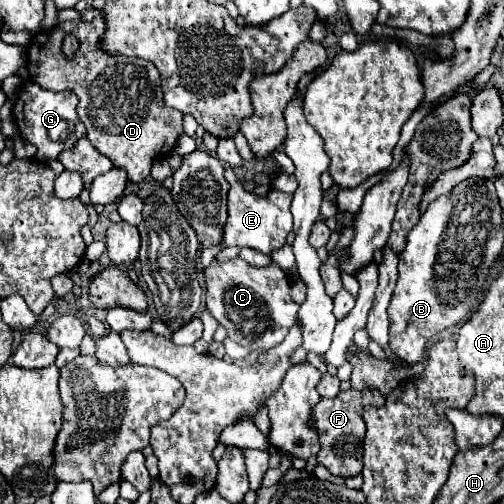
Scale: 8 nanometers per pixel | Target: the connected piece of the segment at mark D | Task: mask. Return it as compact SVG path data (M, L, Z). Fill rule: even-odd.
M94 18L92 22L64 22L52 30L42 30L34 36L34 40L28 46L28 72L30 78L40 84L46 90L72 90L80 104L78 104L78 118L88 130L88 140L112 160L114 166L124 168L128 172L130 182L142 182L152 168L152 160L166 156L174 146L176 140L182 134L182 112L168 108L162 100L160 90L160 74L152 62L140 60L140 58L126 58L126 56L110 56L102 54L96 48L98 38L104 34L104 20ZM66 34L72 34L78 38L80 46L74 54L74 58L66 60L62 52L62 38Z

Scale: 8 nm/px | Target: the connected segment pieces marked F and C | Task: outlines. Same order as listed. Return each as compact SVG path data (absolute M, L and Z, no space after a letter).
M350 390L350 392L340 392L336 398L326 398L326 400L320 398L320 402L312 408L312 416L316 420L320 436L320 454L316 460L318 464L324 464L332 476L348 478L362 472L362 440L366 432L362 412L368 402L370 396Z
M240 256L232 260L212 260L212 264L204 268L204 276L206 276L206 308L228 330L228 338L236 340L238 344L250 350L272 348L278 346L286 338L288 330L294 326L296 312L300 306L292 302L288 276L276 262L272 262L266 268L256 268L244 262Z

